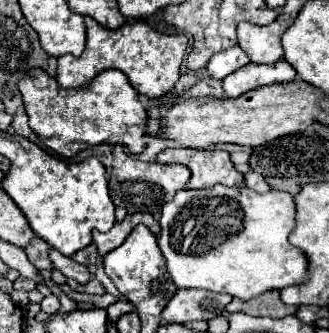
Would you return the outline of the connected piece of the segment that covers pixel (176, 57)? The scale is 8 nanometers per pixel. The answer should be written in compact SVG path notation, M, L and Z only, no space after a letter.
M84 18L86 24L86 48L80 58L76 56L60 56L58 58L58 84L68 90L80 90L90 86L90 82L104 70L120 70L128 76L134 90L148 98L160 98L174 90L180 64L188 48L188 38L184 34L160 34L146 22L126 22L118 30L106 30L94 18Z

